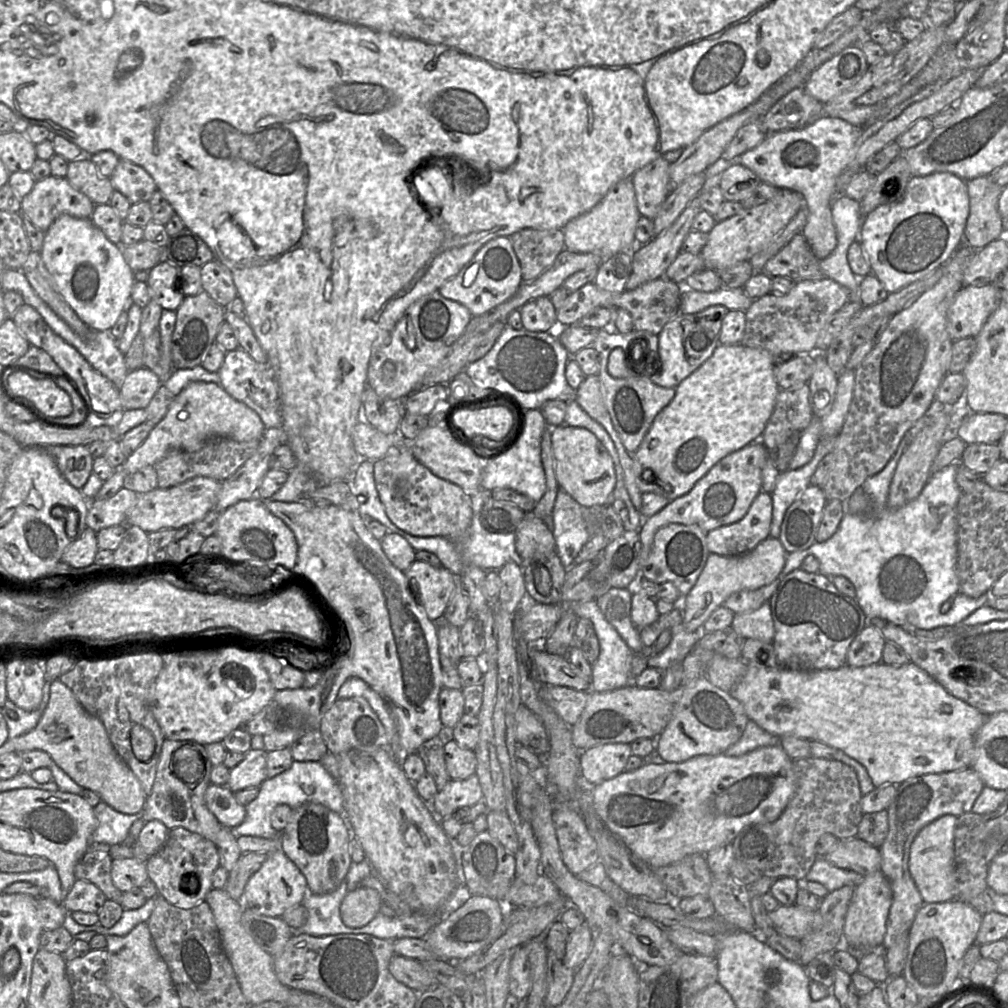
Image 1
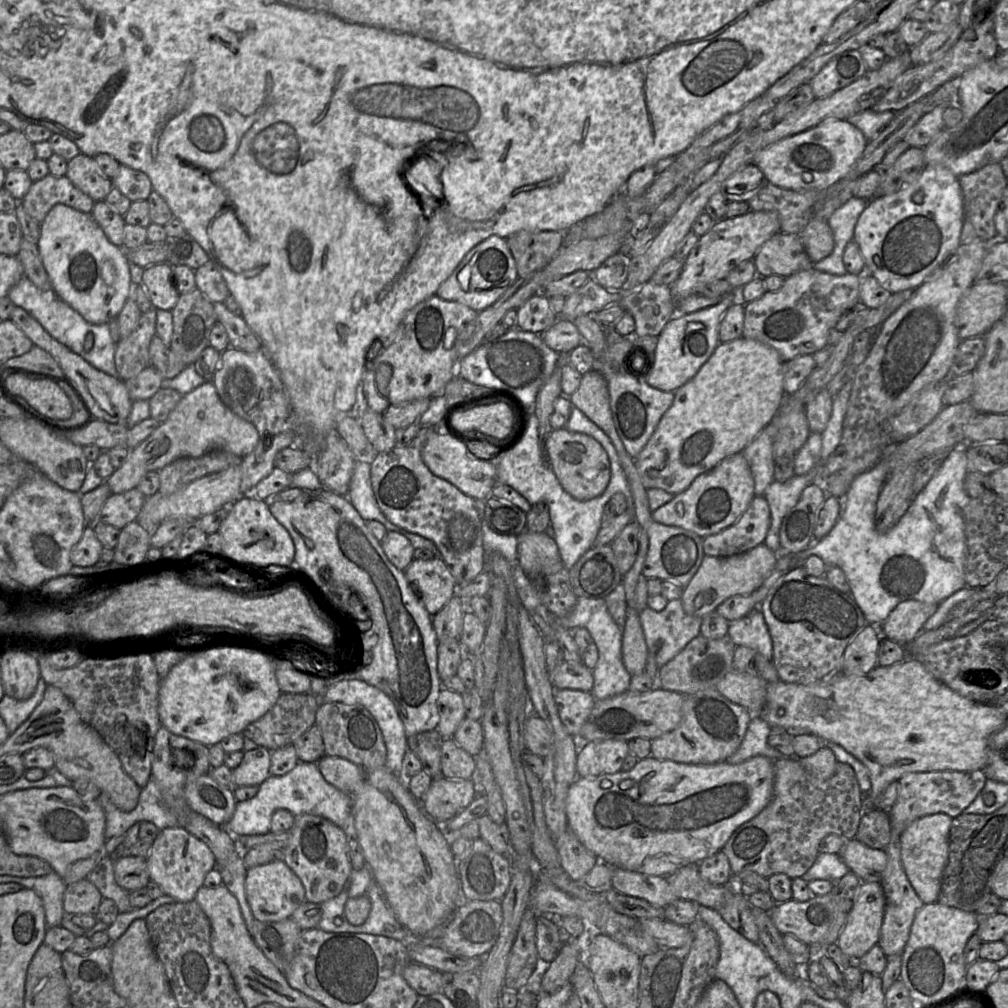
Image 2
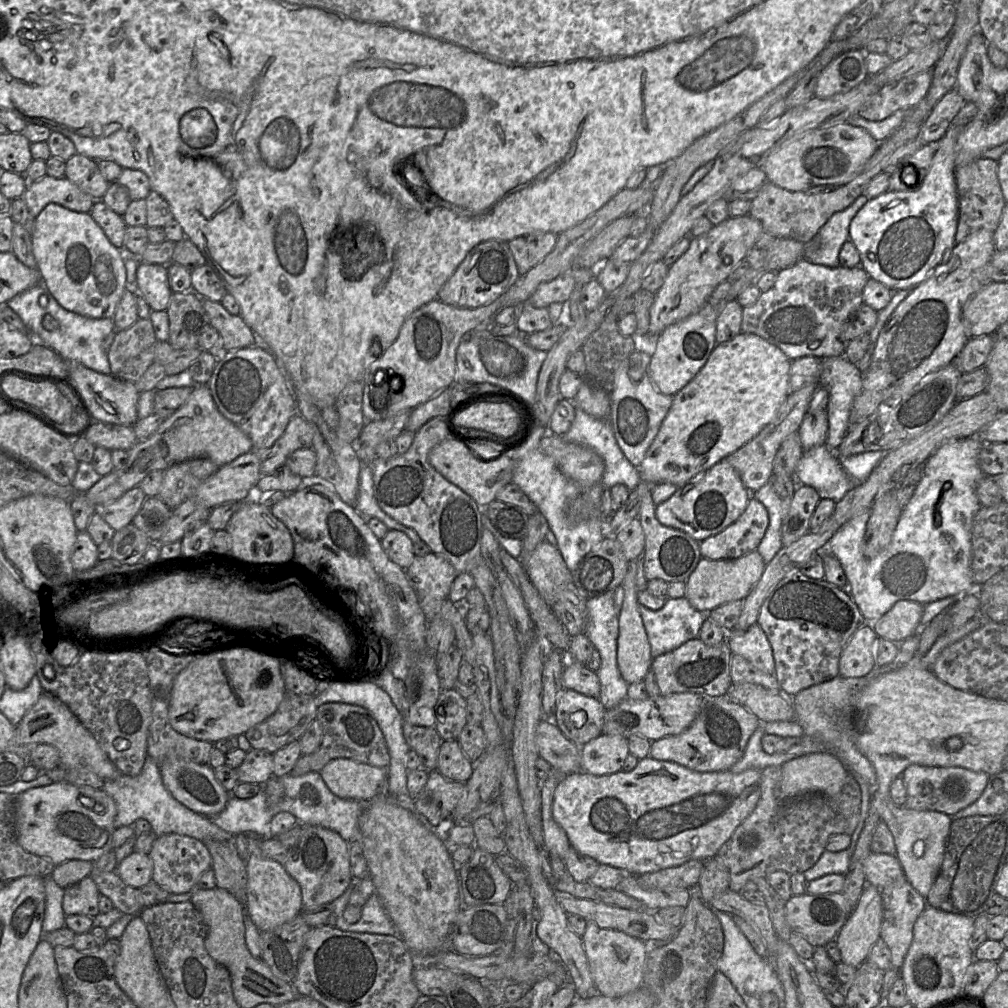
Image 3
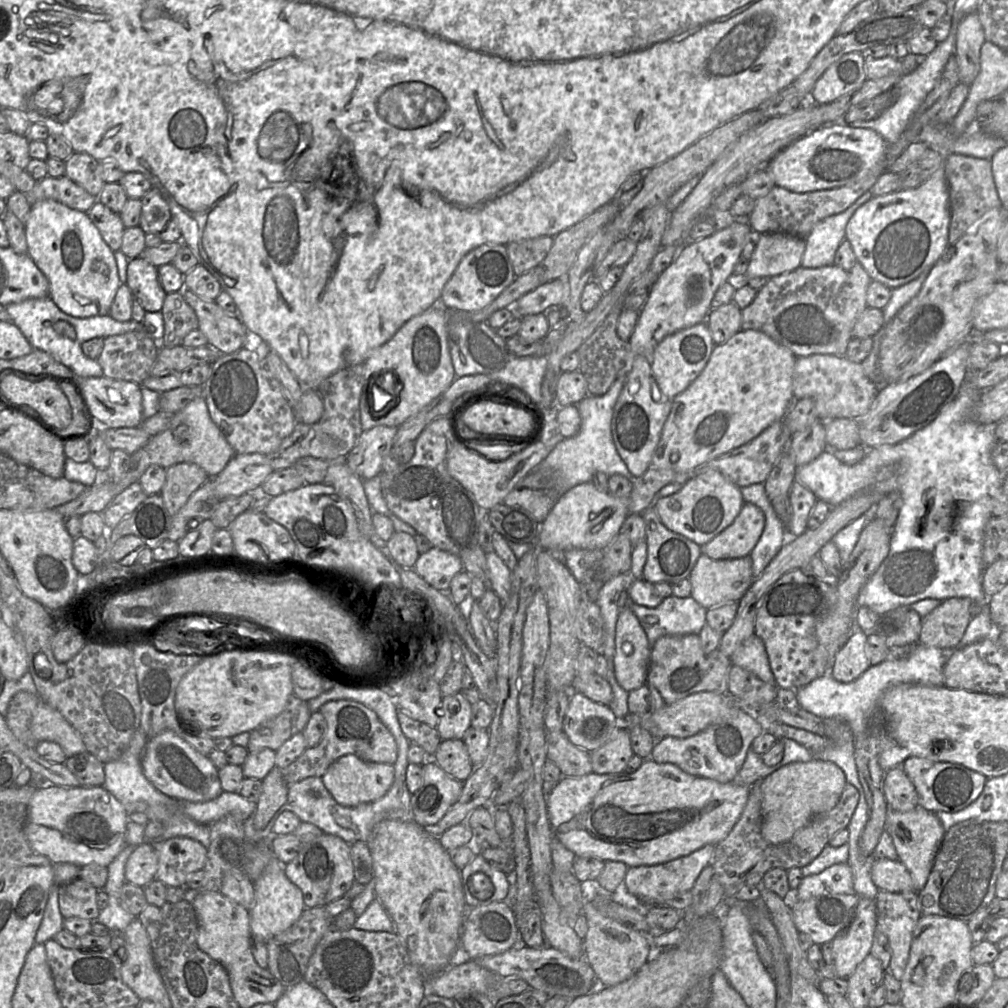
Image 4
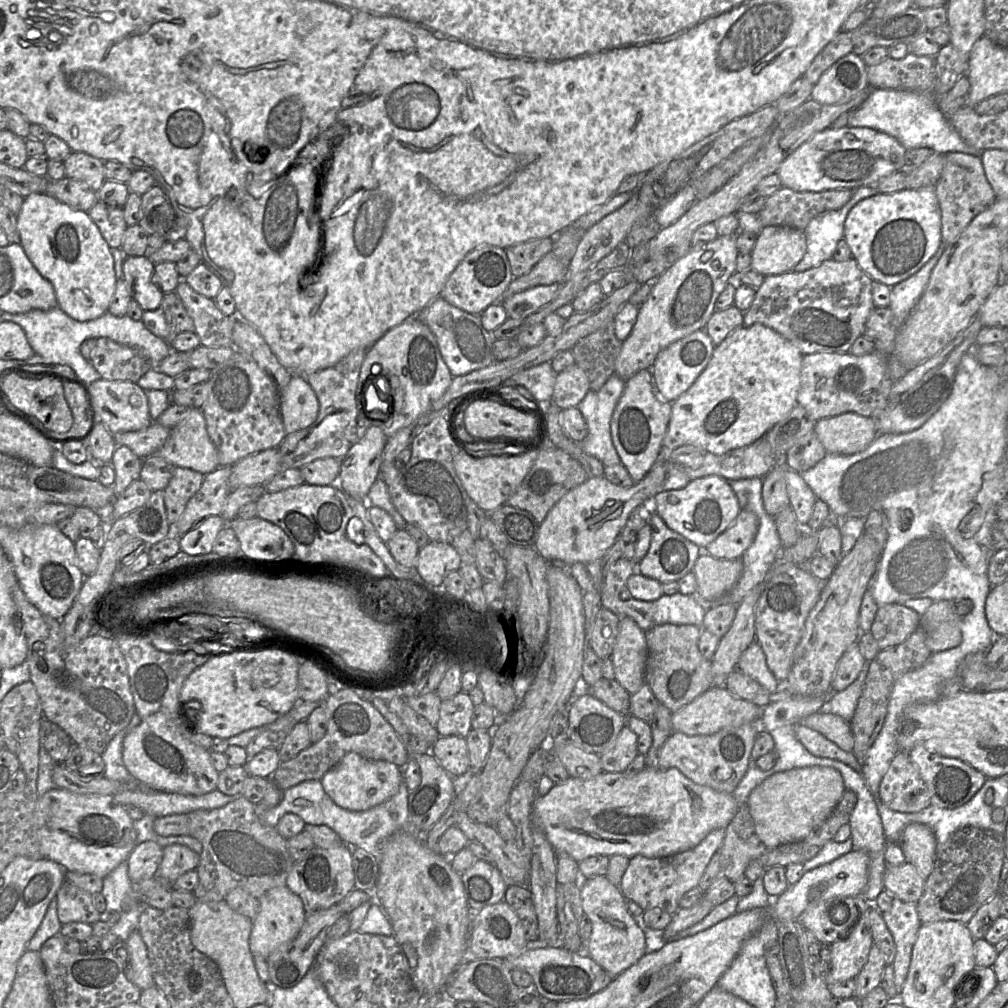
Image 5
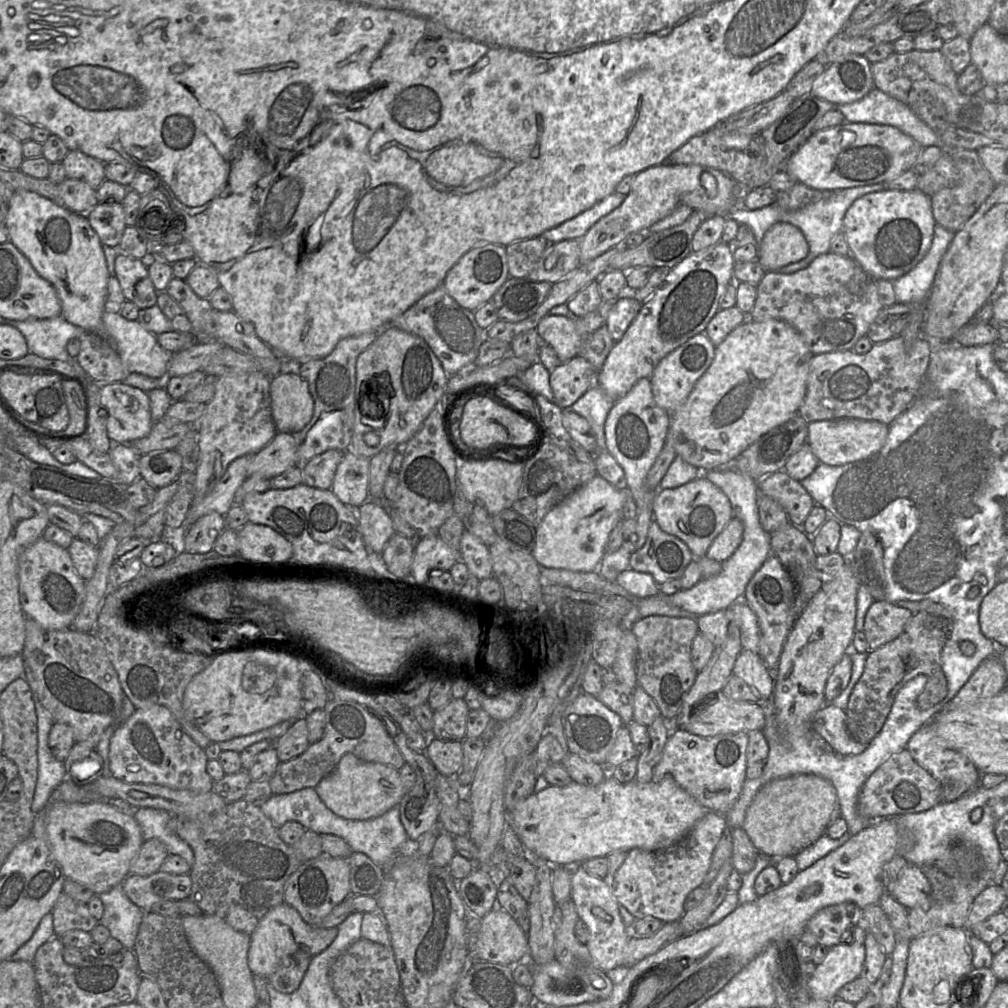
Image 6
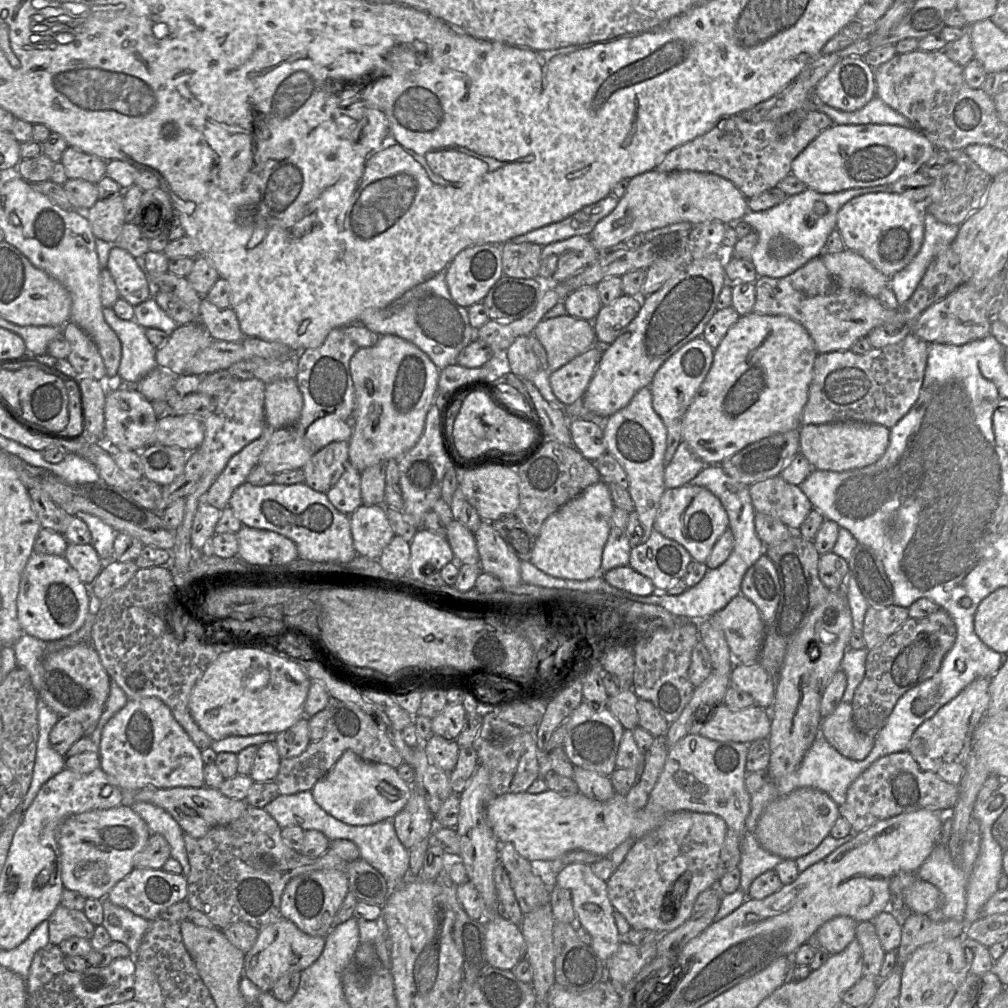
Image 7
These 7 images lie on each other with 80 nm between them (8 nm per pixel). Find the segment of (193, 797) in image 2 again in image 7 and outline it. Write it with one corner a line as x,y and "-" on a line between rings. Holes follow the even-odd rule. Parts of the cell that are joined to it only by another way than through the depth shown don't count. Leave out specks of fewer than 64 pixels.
157,697
129,699
102,729
100,767
122,790
204,786
201,750

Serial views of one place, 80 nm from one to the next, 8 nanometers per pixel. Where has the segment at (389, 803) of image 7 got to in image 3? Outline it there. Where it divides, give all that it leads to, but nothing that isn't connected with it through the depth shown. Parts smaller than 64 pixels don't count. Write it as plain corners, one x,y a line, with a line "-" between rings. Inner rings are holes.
347,758
331,760
319,772
337,797
368,802
385,789
387,769

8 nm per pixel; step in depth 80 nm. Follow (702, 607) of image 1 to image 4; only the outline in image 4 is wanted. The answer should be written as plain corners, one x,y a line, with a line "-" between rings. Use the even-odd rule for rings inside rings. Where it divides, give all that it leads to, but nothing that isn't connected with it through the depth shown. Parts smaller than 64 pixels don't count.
703,553
688,578
692,585
691,597
706,609
723,603
738,602
755,580
749,555
736,559
714,560

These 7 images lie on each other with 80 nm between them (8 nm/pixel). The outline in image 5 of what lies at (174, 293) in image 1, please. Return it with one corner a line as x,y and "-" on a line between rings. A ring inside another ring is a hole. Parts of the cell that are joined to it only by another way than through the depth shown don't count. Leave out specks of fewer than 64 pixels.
127,256
123,262
123,280
132,299
143,311
159,308
163,297
154,267
155,264
147,256

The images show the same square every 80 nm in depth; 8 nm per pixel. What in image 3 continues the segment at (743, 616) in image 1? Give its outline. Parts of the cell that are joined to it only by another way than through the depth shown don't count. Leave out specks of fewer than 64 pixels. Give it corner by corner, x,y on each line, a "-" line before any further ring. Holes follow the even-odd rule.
756,622
746,631
730,631
726,638
732,654
738,654
758,669
774,674
775,663
771,644

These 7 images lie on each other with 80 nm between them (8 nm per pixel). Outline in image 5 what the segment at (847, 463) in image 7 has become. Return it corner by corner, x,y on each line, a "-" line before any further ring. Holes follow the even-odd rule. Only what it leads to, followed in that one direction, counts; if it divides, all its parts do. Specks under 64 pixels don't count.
845,413
818,420
813,431
827,453
853,455
866,449
878,436
875,422
870,417

